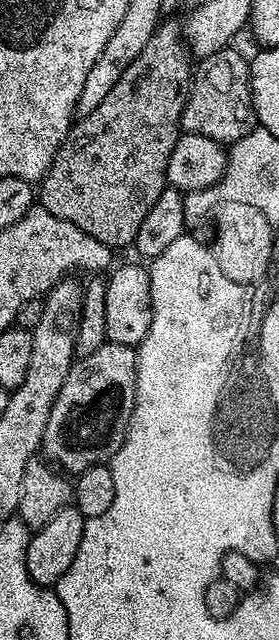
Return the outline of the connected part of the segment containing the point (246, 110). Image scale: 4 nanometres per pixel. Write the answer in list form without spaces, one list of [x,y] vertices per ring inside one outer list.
[[[234,47],[222,48],[217,54],[202,57],[194,65],[191,93],[181,114],[180,129],[189,134],[205,134],[221,145],[230,146],[245,138],[257,127],[255,107],[251,97],[251,65],[248,57],[234,52]]]

